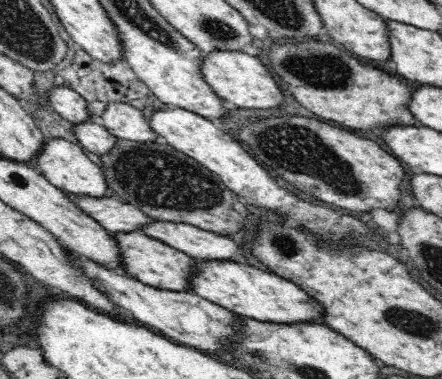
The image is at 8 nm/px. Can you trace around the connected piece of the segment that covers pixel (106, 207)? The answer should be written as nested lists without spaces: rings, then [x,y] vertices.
[[[66,192],[66,195],[76,203],[77,207],[80,207],[81,211],[97,220],[103,229],[113,234],[115,232],[139,232],[142,231],[145,224],[153,221],[151,217],[134,205],[113,198],[106,196],[91,198],[91,196],[85,197],[69,192]]]

